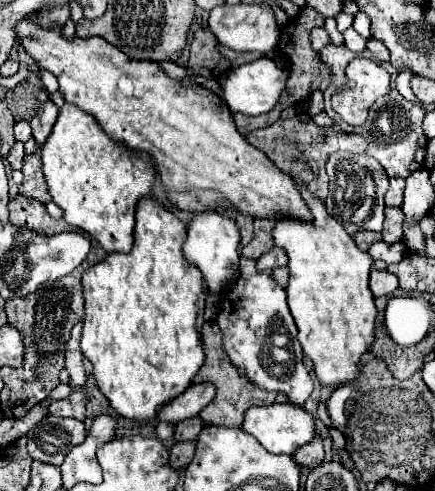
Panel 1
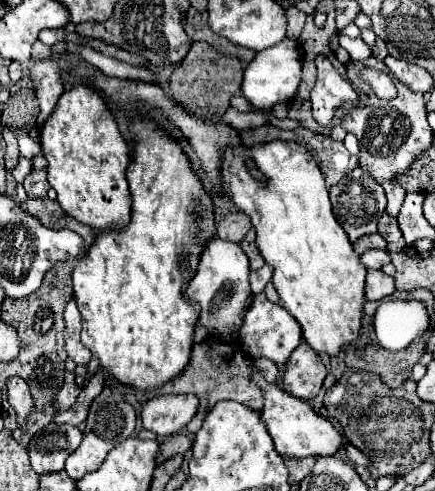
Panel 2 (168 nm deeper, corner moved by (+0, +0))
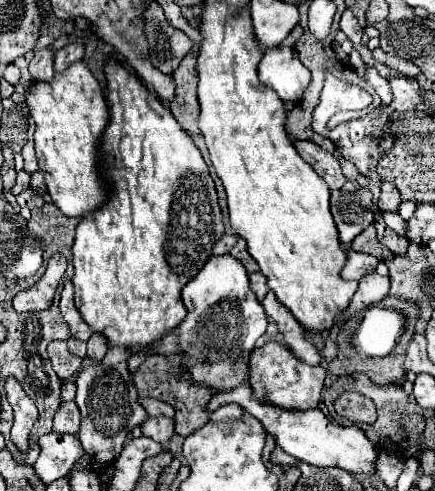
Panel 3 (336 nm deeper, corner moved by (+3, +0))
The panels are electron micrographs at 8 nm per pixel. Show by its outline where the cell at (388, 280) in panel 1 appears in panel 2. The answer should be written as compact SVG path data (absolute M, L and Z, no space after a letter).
M367 271L365 281L365 299L367 301L381 301L395 291L393 277L385 275L383 271Z

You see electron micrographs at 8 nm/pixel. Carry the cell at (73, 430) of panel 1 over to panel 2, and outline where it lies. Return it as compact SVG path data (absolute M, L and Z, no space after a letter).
M49 423L43 431L37 431L29 443L31 467L37 475L63 471L67 457L79 447L81 431L73 425Z

